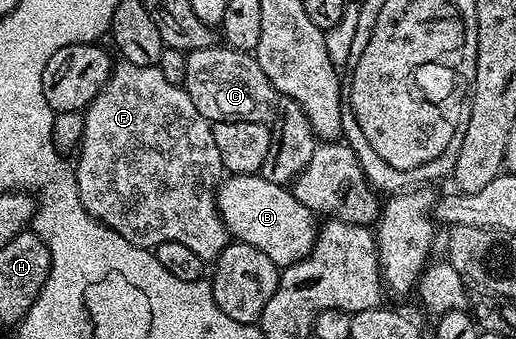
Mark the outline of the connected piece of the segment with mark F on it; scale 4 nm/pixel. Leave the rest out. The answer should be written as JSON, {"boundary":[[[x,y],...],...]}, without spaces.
{"boundary":[[[121,60],[100,94],[83,110],[83,117],[80,158],[74,161],[74,168],[78,195],[88,214],[140,249],[155,250],[167,241],[182,243],[204,262],[215,262],[230,244],[228,228],[216,206],[217,190],[226,170],[214,144],[212,122],[198,115],[198,107],[194,107],[194,99],[186,90],[170,83],[159,65],[138,67]]]}

